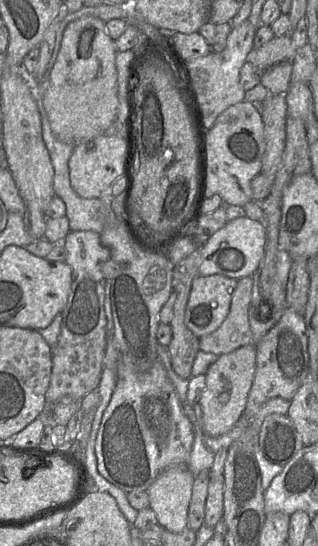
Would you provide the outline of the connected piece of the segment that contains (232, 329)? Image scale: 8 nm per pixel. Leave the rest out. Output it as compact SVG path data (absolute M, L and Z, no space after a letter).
M251 277L238 279L227 317L218 329L199 338L200 351L221 356L240 347L253 345L248 315L251 289Z

